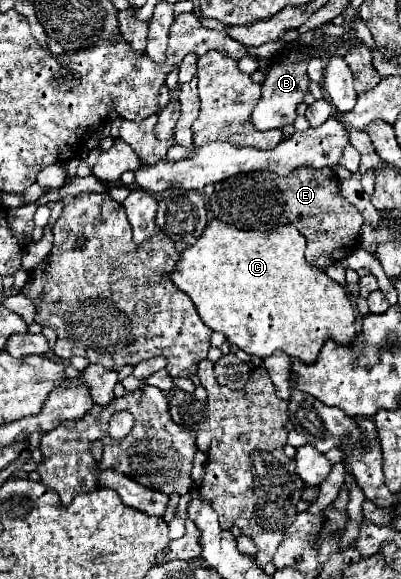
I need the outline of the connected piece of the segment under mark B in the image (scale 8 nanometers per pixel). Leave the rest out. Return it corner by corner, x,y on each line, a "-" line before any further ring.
318,38
310,46
302,46
300,42
290,42
290,50
288,50
288,46
284,50
280,50
272,58
272,66
266,72
266,78
262,82
262,98
250,114
250,124
256,130
262,130
262,132
294,124
294,120
298,116
296,106
300,102
304,102
304,96
310,92
308,90
310,78
308,78
308,72
306,72
308,60
314,58
314,56
326,56
326,54
328,54
328,48
324,44
320,44

